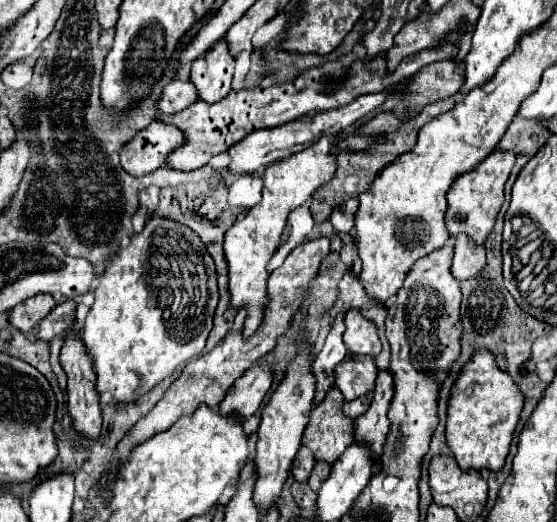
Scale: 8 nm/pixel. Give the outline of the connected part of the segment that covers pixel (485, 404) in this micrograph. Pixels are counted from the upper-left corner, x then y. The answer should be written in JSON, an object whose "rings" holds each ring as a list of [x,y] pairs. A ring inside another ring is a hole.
{"rings":[[[477,349],[473,359],[469,359],[459,377],[453,383],[449,405],[447,405],[447,425],[445,437],[451,453],[455,455],[461,469],[501,469],[509,453],[515,425],[523,409],[523,395],[509,373],[499,369],[495,355],[487,349]]]}

